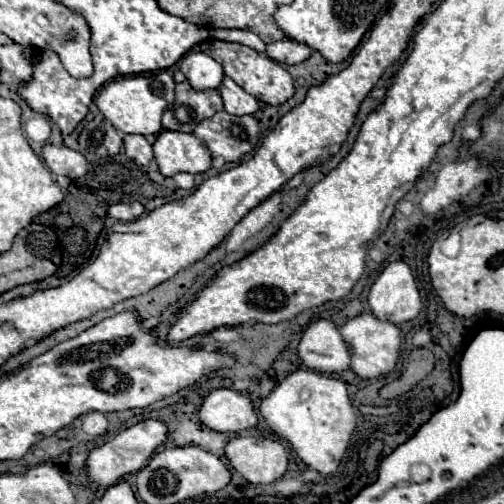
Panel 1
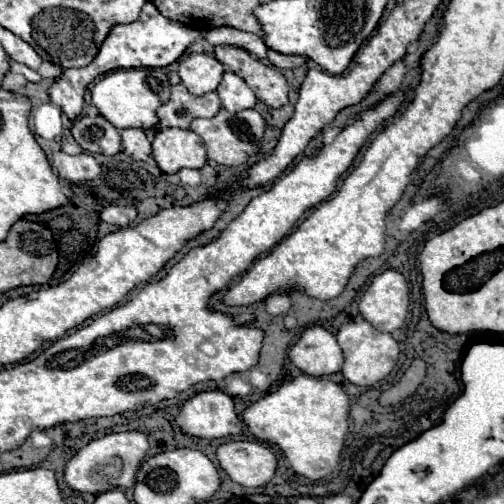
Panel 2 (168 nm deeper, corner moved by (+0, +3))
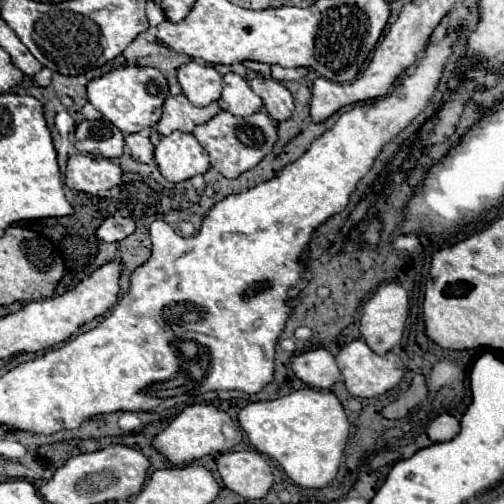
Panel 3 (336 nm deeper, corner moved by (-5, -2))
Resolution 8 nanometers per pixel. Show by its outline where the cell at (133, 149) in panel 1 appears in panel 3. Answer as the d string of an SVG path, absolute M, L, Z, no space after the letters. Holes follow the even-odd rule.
M131 133L131 135L125 135L125 145L135 161L139 161L139 163L153 161L153 143L149 141L149 137L145 137L141 133Z

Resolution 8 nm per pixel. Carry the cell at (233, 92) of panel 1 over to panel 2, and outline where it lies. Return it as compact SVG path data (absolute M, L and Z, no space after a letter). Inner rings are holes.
M232 72L224 74L216 92L228 112L248 110L248 108L254 108L254 104L256 104L256 94L252 92L252 88L240 76L236 76Z

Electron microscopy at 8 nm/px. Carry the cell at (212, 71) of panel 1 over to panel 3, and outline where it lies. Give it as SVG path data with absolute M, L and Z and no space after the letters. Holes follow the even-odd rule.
M189 61L181 65L177 79L183 89L183 95L195 107L205 107L221 97L221 75L215 71L213 65Z

